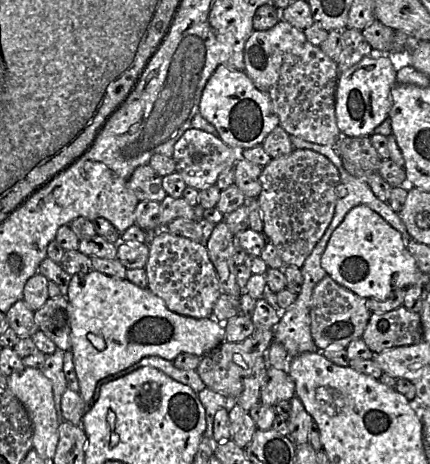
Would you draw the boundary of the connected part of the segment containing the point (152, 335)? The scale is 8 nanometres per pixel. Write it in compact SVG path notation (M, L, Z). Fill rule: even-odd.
M94 269L71 277L67 299L71 305L73 361L80 395L87 405L101 379L136 364L142 358L157 356L173 361L180 354L203 357L225 341L224 324L212 315L193 318L174 313L148 288Z

